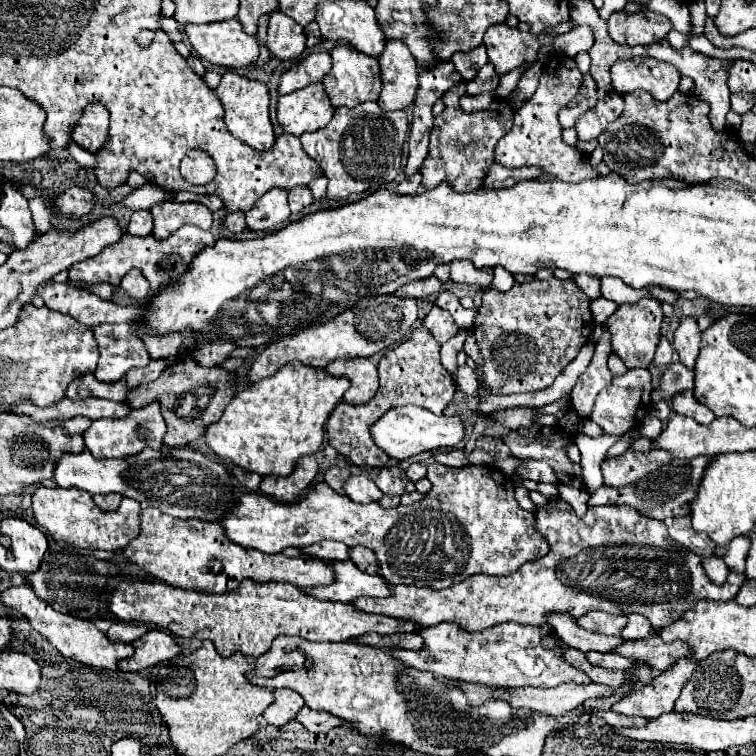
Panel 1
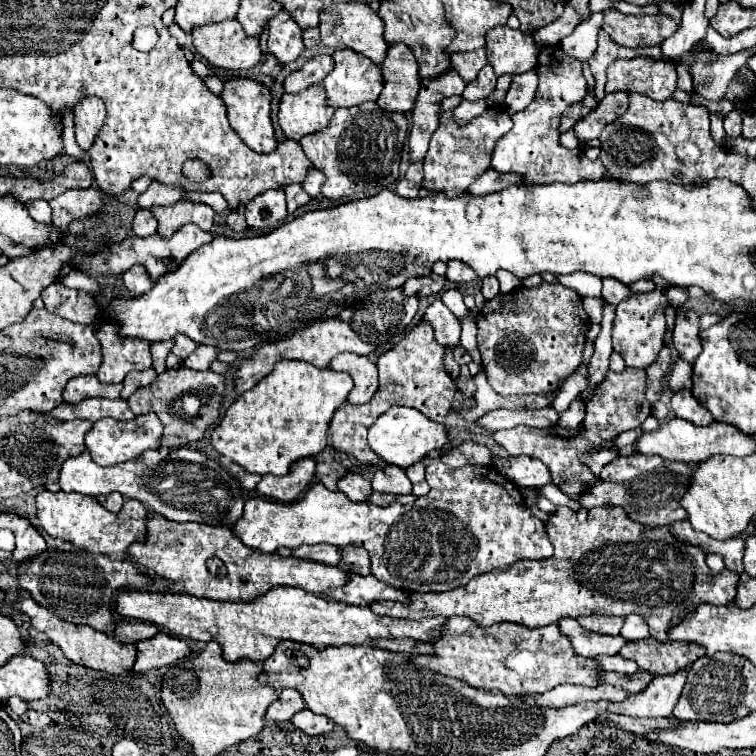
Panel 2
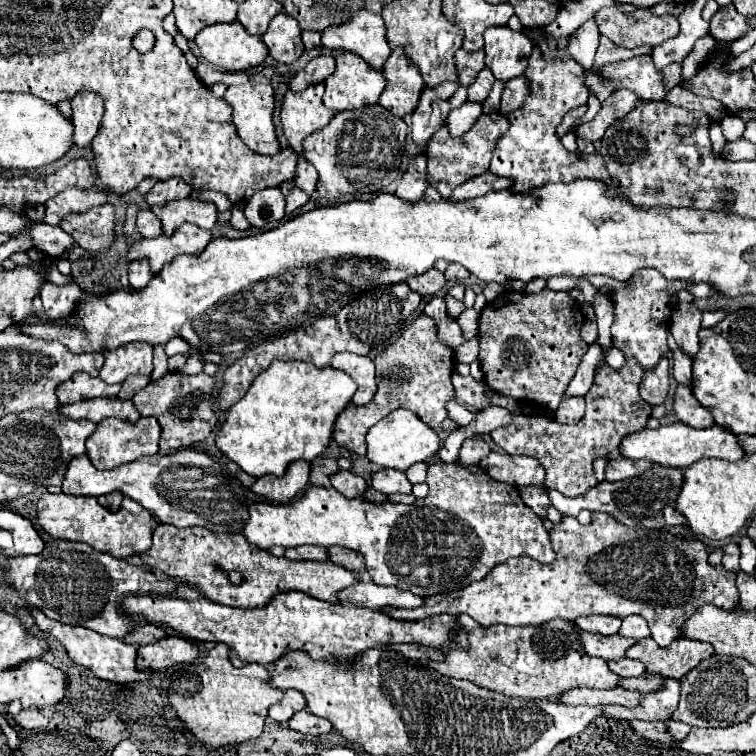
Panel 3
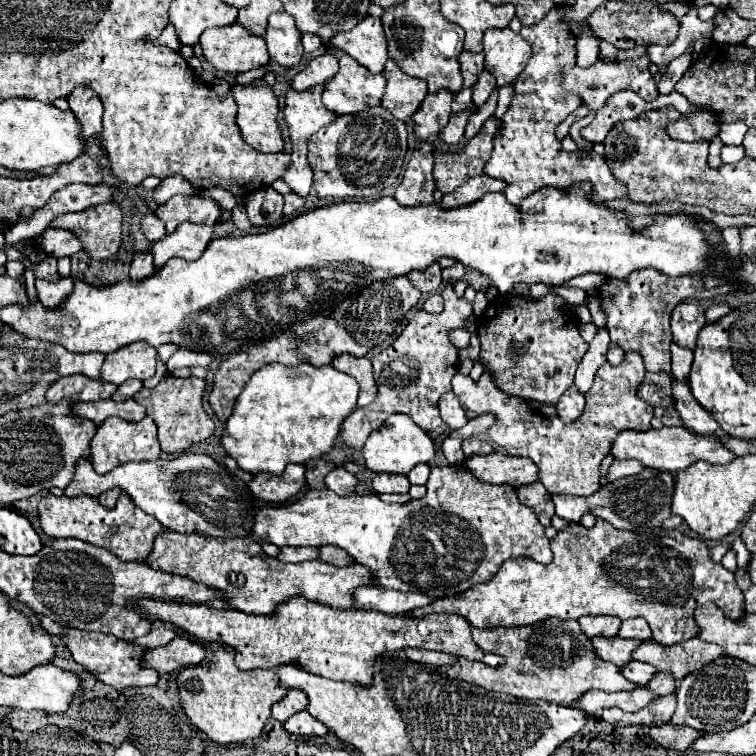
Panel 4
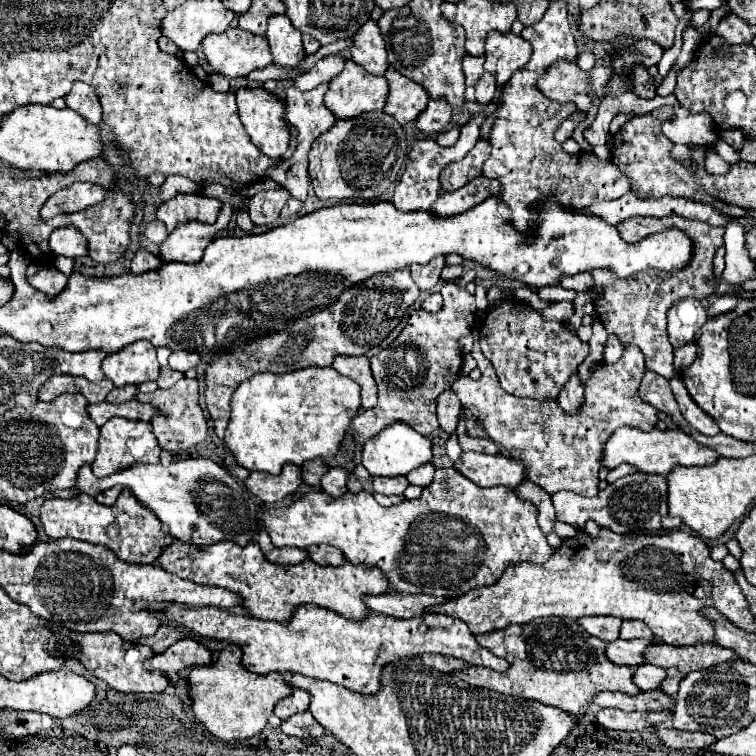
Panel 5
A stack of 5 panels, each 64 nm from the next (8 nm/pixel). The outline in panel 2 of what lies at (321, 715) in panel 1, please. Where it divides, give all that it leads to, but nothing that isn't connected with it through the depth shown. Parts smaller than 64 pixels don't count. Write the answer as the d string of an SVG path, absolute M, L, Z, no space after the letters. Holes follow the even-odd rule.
M308 708L296 712L296 714L292 716L292 724L294 724L298 730L302 730L302 732L306 732L306 734L312 734L312 736L314 736L314 734L326 734L326 732L330 732L330 730L336 726L334 720L328 720L328 718L322 716L322 714L314 714L314 712L308 710Z

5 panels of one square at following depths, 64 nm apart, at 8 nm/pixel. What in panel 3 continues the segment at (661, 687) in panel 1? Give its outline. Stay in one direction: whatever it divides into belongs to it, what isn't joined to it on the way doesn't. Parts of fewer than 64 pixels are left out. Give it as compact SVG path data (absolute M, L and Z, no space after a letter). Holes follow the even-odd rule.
M664 678L662 688L644 694L636 708L612 704L604 708L604 714L614 720L668 720L678 706L680 684L682 680Z

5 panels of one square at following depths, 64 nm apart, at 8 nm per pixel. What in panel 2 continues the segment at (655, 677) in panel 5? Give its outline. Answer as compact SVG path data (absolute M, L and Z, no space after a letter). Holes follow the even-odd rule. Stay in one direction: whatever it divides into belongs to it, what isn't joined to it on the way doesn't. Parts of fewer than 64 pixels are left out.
M596 656L596 664L600 664L604 670L614 670L614 672L624 672L624 674L634 674L638 670L638 664L632 660L626 660L622 656Z

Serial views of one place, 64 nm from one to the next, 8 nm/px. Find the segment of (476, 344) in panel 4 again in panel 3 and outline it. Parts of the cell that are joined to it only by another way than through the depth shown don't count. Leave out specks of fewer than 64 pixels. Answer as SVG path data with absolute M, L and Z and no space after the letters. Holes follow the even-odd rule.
M470 340L470 342L464 342L460 344L456 350L454 350L454 362L456 364L472 364L478 360L478 340Z

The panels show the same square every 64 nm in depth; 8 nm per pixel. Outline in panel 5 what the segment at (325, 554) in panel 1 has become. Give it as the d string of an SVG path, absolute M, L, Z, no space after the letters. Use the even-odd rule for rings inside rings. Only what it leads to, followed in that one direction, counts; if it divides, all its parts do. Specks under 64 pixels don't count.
M274 548L270 554L266 554L268 560L272 560L274 564L300 564L302 560L308 558L308 550L302 548Z

